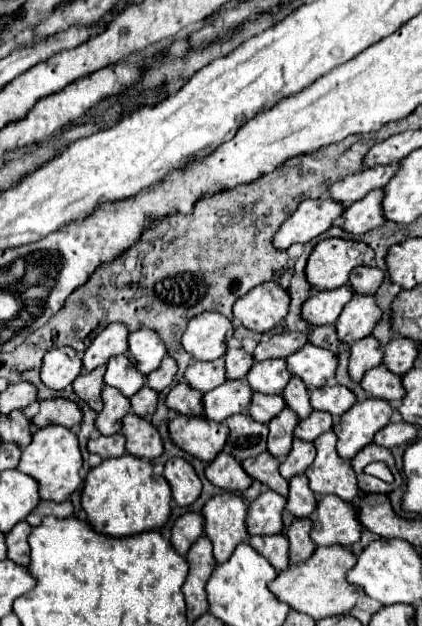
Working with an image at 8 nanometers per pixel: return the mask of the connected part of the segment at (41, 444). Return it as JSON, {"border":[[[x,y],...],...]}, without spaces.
{"border":[[[49,425],[49,427],[37,429],[33,433],[33,441],[21,453],[17,471],[33,477],[39,483],[41,501],[63,503],[81,485],[81,477],[79,477],[81,467],[83,467],[83,459],[81,459],[81,451],[79,451],[75,433],[61,425]]]}

